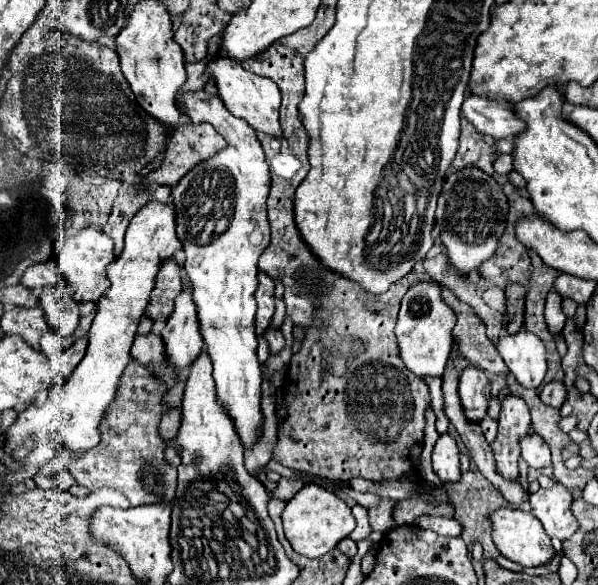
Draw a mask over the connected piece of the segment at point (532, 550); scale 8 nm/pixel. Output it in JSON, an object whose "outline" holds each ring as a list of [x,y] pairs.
{"outline":[[[499,507],[489,515],[489,519],[491,519],[491,527],[493,527],[493,533],[491,533],[493,543],[503,557],[507,557],[523,567],[537,567],[537,565],[547,563],[555,555],[551,539],[547,537],[547,533],[543,533],[539,519],[535,515],[531,515],[529,511]]]}

